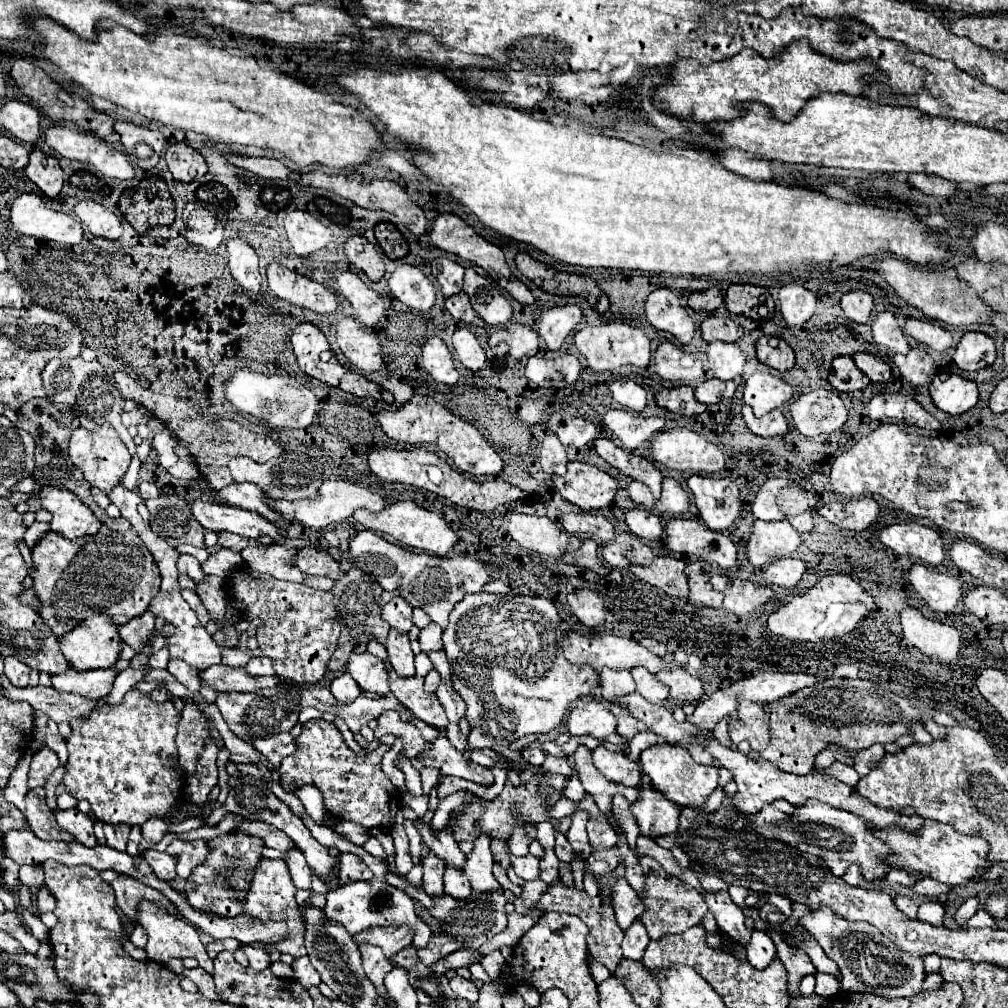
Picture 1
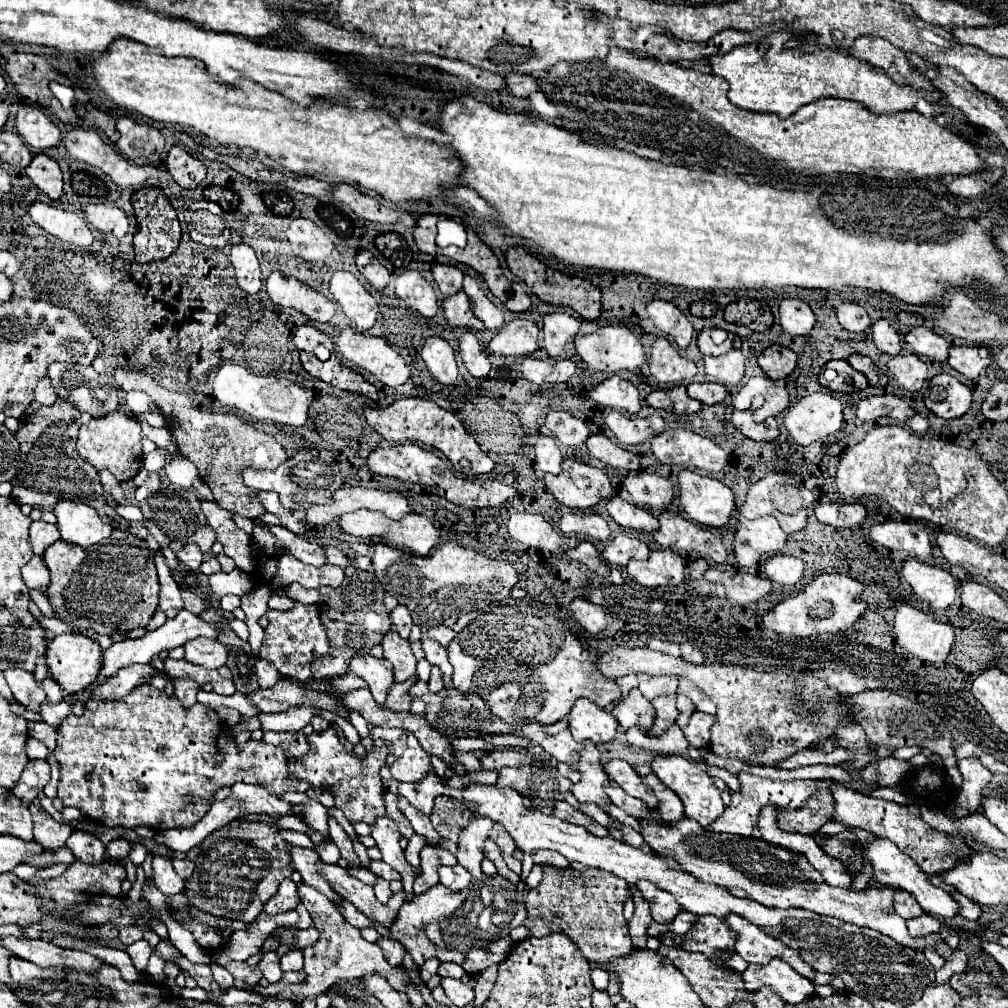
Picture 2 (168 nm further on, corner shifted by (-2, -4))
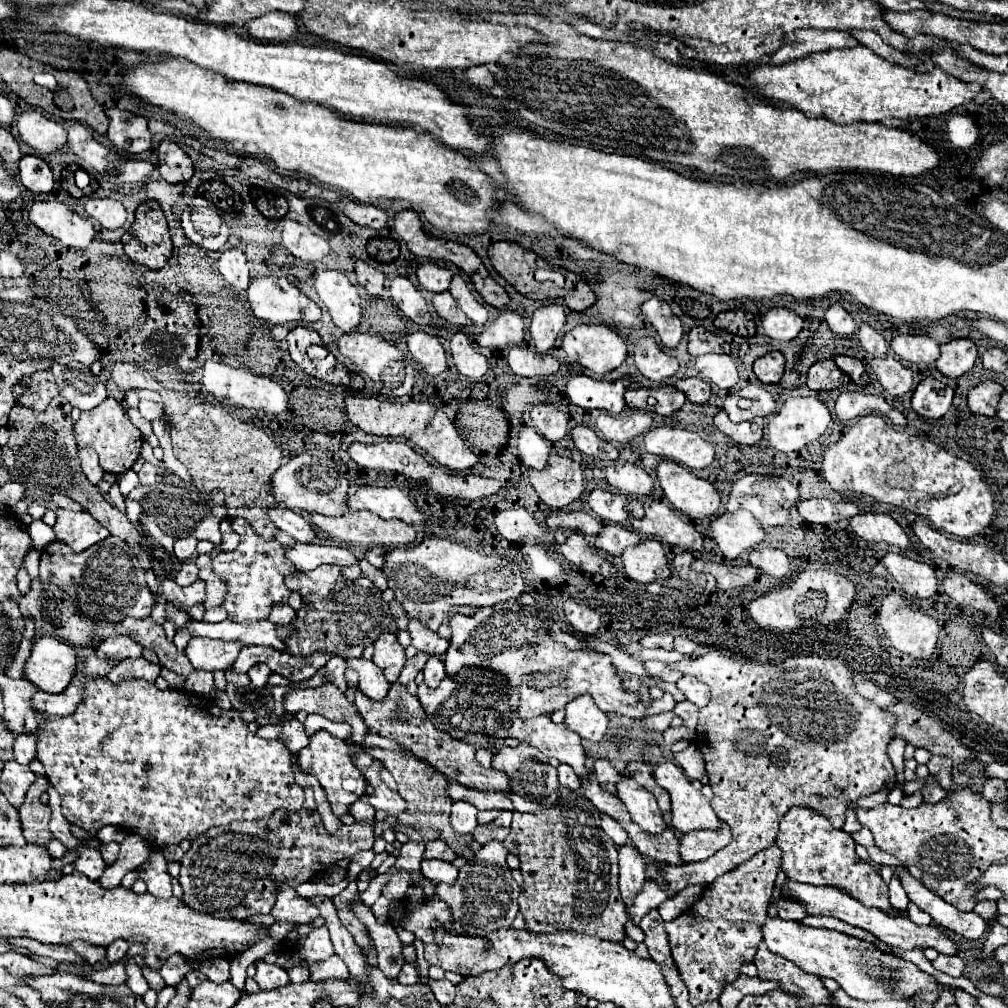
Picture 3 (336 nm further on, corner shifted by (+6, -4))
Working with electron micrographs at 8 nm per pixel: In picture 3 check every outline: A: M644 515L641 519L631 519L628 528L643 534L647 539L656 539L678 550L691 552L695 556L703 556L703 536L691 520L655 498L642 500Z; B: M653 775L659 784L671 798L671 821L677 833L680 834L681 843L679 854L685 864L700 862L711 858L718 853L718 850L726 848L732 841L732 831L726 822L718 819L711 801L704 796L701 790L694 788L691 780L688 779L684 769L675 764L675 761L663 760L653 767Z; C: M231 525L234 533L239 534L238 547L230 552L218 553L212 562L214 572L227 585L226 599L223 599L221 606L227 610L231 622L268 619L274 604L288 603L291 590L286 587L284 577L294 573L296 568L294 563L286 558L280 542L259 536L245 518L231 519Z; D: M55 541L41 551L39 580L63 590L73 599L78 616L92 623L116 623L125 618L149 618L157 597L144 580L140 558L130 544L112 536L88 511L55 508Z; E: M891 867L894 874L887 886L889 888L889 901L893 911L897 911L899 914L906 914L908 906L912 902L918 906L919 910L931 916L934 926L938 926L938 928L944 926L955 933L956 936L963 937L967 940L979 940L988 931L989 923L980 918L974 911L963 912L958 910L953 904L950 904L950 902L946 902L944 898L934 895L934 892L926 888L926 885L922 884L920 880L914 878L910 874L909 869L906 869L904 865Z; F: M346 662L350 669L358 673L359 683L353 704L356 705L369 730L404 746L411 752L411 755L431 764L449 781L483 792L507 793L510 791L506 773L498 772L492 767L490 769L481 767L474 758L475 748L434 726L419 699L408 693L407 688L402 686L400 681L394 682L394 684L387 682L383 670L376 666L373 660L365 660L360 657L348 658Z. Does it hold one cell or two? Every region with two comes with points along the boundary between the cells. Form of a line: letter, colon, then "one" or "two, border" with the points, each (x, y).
A: one
B: two, border (721, 821), (720, 825), (715, 829), (695, 829), (680, 835)
C: one
D: two, border (110, 535), (81, 552), (75, 552), (67, 544), (58, 539), (55, 540)
E: two, border (893, 876), (899, 880), (901, 887), (911, 901)
F: two, border (391, 684), (385, 696), (379, 700), (368, 697), (357, 688)

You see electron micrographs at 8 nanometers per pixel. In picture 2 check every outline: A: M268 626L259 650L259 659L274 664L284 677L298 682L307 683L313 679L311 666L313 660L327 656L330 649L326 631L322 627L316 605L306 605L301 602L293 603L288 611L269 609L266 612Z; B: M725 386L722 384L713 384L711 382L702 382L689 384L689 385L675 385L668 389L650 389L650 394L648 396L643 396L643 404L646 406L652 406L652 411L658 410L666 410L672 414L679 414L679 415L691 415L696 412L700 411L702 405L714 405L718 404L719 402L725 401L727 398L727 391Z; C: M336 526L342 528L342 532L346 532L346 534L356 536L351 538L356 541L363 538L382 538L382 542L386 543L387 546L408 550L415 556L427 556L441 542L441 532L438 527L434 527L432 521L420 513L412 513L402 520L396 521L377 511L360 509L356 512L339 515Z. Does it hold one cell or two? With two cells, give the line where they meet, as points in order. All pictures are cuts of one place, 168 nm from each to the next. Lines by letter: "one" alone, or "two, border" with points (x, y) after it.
A: one
B: two, border (686, 385), (686, 392), (703, 404)
C: one

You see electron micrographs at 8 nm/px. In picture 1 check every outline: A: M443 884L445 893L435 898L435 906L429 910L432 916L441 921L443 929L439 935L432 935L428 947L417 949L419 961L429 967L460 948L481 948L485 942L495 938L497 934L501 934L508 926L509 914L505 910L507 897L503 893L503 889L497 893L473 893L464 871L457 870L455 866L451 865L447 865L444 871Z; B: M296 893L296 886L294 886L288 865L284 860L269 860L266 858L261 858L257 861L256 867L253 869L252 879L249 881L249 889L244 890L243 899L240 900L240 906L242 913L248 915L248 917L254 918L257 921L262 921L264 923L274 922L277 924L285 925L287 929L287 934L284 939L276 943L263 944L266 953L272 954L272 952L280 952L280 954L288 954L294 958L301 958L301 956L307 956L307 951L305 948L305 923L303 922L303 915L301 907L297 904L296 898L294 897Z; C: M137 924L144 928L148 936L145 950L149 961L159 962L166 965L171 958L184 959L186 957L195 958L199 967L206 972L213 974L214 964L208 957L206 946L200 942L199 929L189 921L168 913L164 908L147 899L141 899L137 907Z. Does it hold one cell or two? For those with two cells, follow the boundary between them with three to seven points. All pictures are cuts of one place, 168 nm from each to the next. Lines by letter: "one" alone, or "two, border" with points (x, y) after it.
A: two, border (445, 893), (461, 900), (472, 893)
B: one
C: one

